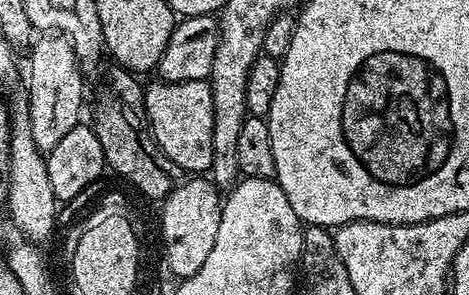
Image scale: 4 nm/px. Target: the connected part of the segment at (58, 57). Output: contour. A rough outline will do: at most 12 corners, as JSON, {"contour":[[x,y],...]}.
{"contour":[[67,39],[36,42],[32,137],[48,153],[80,122],[85,77]]}

